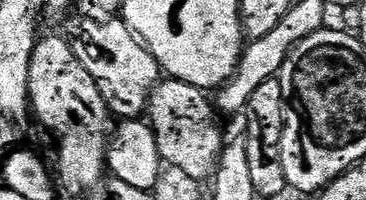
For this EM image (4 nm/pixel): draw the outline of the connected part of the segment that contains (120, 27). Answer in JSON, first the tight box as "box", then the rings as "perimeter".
{"box":[70,18,161,118],"perimeter":[[[103,18],[98,24],[87,20],[83,32],[91,40],[70,41],[73,54],[93,74],[101,98],[105,98],[107,109],[115,118],[139,118],[148,111],[151,97],[161,80],[161,69],[153,54],[142,40],[138,39],[131,27],[121,18]]]}

